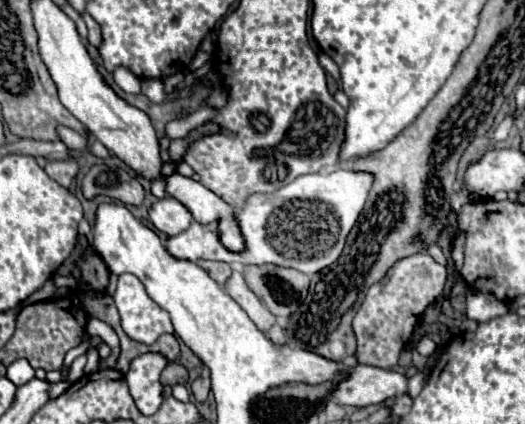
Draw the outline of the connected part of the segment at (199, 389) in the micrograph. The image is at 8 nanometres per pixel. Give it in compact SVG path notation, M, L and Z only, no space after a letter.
M204 368L202 376L192 382L192 394L196 400L206 400L208 390L210 390L210 372L208 372L208 368Z

